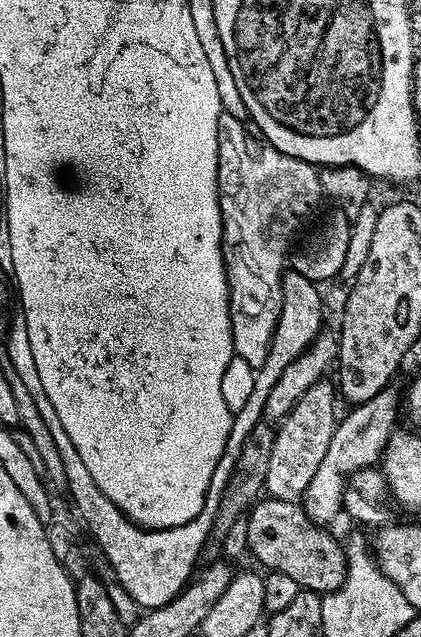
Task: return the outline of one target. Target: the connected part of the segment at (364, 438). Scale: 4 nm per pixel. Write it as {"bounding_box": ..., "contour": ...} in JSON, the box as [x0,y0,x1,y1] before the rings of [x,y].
{"bounding_box":[302,385,404,526],"contour":[[[388,385],[366,402],[351,407],[351,411],[337,423],[326,456],[302,497],[307,516],[316,523],[322,526],[330,524],[343,511],[344,491],[351,475],[358,469],[373,467],[383,457],[383,450],[397,427],[398,410],[400,404],[402,408],[404,398],[403,391],[397,386]]]}

